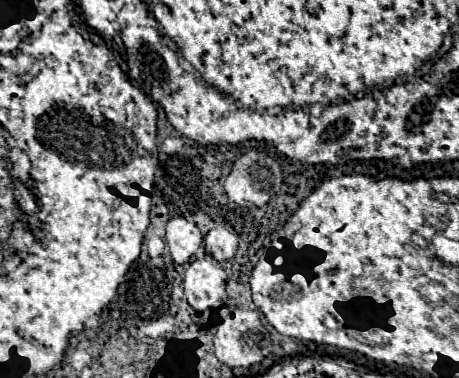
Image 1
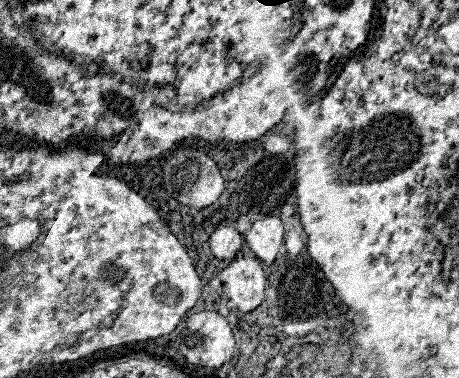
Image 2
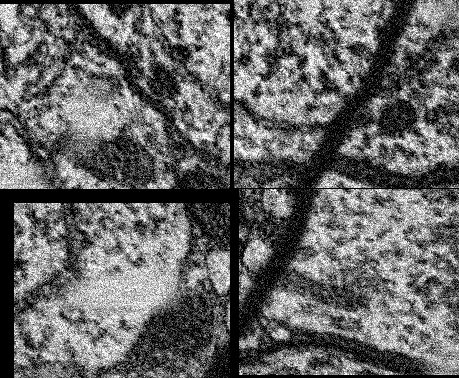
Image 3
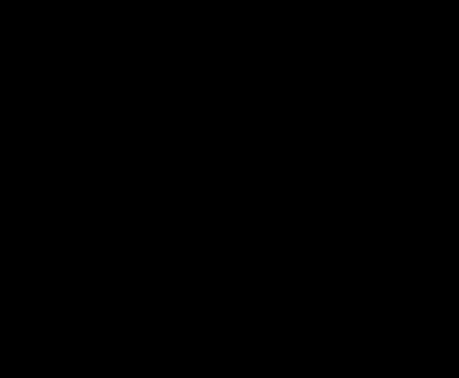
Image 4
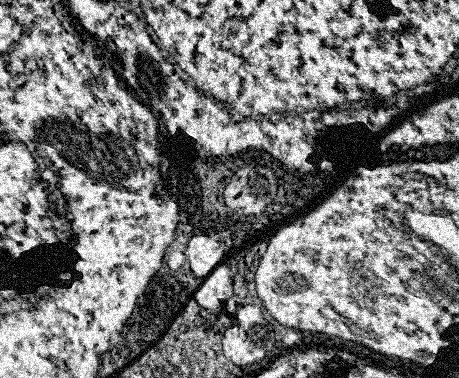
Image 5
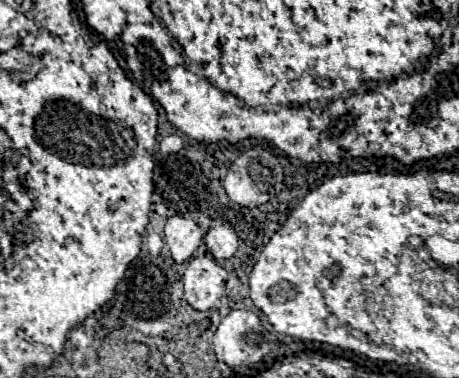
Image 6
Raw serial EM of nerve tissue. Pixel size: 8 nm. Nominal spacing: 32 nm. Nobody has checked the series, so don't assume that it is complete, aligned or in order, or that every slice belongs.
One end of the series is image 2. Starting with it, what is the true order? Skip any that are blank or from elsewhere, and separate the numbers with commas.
2, 6, 1, 5, 3

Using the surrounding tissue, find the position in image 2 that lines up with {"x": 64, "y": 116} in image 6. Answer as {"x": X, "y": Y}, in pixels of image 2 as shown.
{"x": 389, "y": 133}

